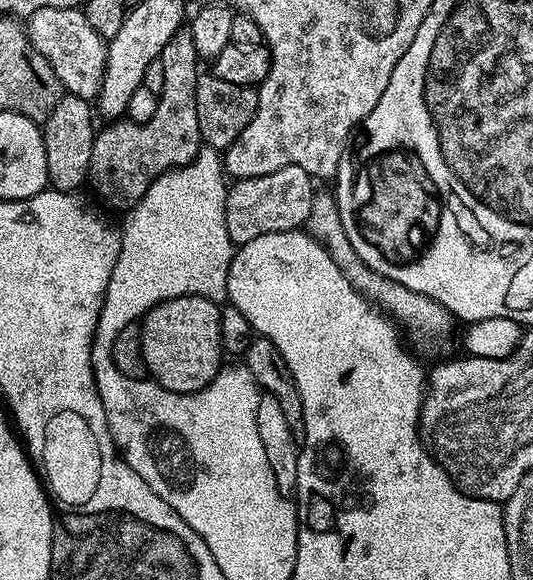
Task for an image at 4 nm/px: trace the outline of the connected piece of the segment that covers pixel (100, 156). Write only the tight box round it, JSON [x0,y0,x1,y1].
[88,28,203,212]

